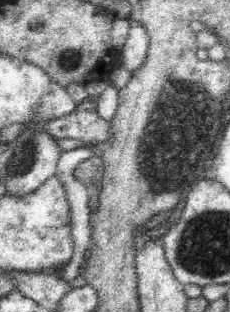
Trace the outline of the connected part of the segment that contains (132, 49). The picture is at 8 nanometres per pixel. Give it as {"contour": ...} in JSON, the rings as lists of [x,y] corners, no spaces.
{"contour":[[[130,19],[128,36],[121,51],[122,66],[131,72],[141,67],[148,52],[149,42],[147,30],[141,25],[141,22]]]}

